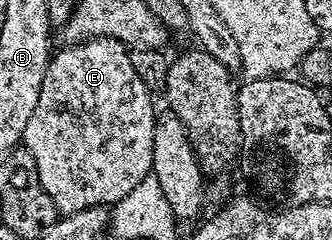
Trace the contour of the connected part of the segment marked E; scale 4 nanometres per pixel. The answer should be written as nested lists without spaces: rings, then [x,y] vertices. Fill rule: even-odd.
[[[88,38],[85,42],[76,42],[62,47],[64,50],[54,55],[47,64],[45,80],[41,84],[41,92],[37,96],[37,106],[33,108],[33,116],[29,116],[29,124],[25,124],[22,145],[33,156],[33,164],[37,164],[37,176],[41,176],[41,188],[49,192],[53,204],[59,209],[60,215],[81,212],[85,208],[94,206],[112,207],[121,201],[145,176],[151,173],[153,164],[153,132],[157,121],[156,103],[152,102],[151,94],[146,90],[145,84],[141,82],[141,76],[133,68],[131,50],[112,38]]]

